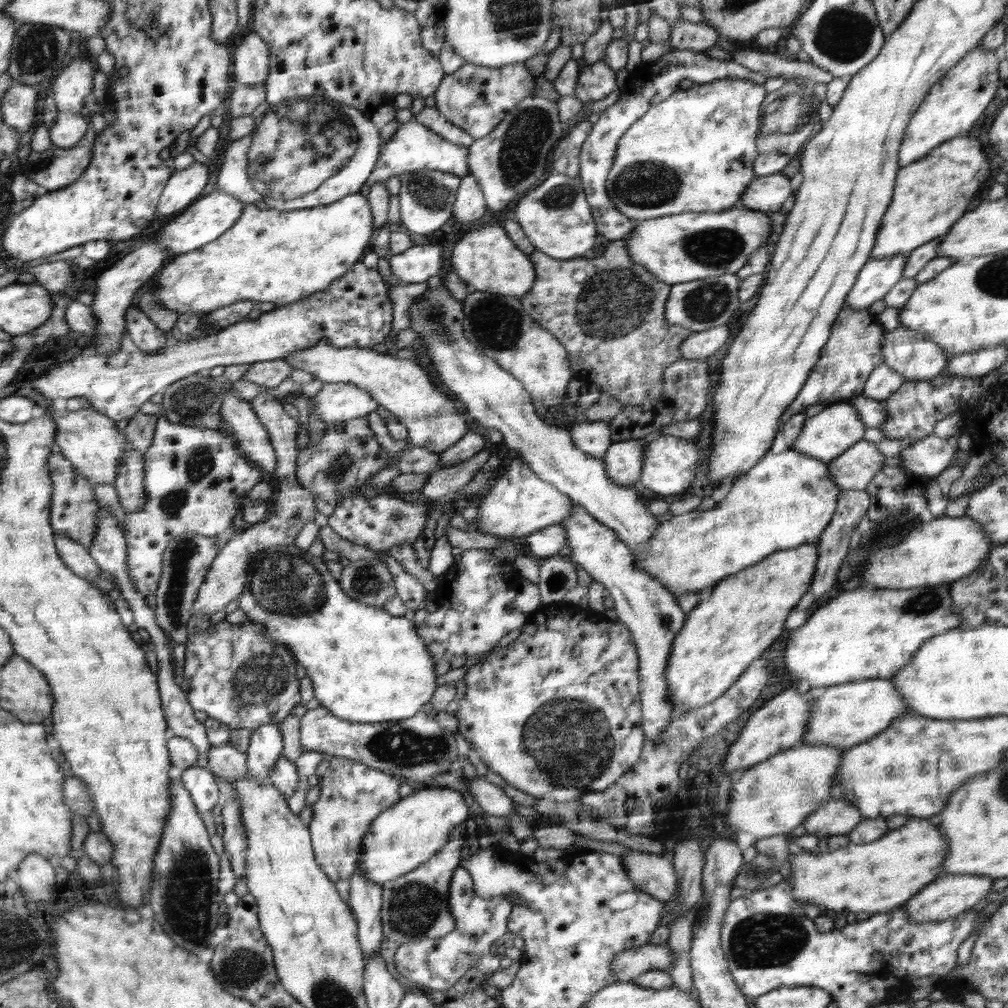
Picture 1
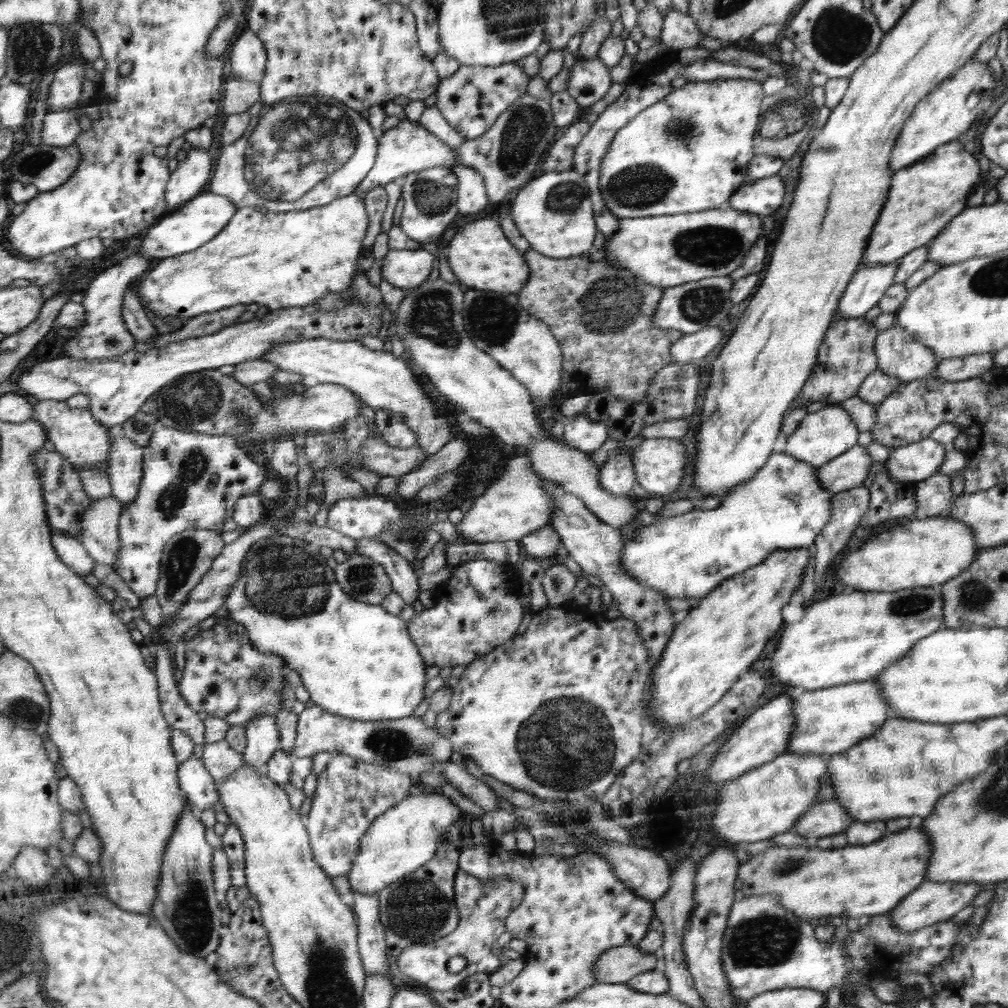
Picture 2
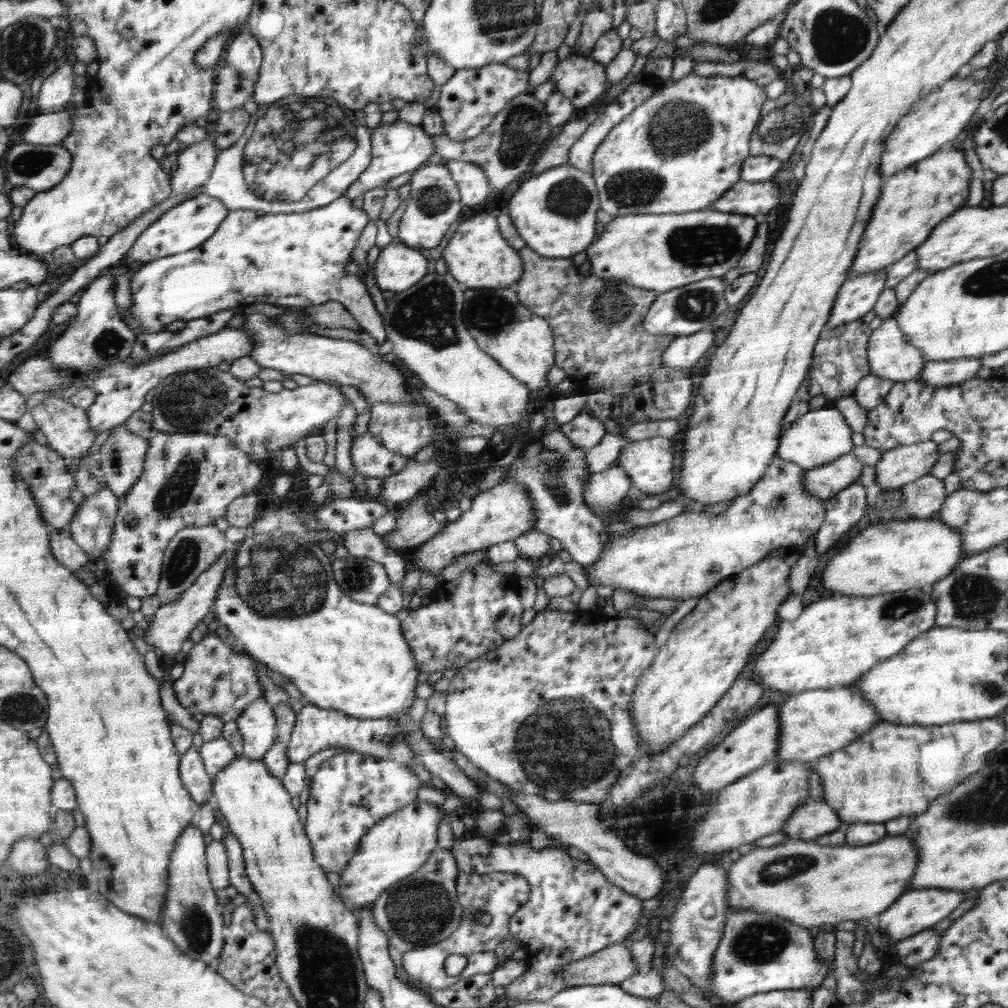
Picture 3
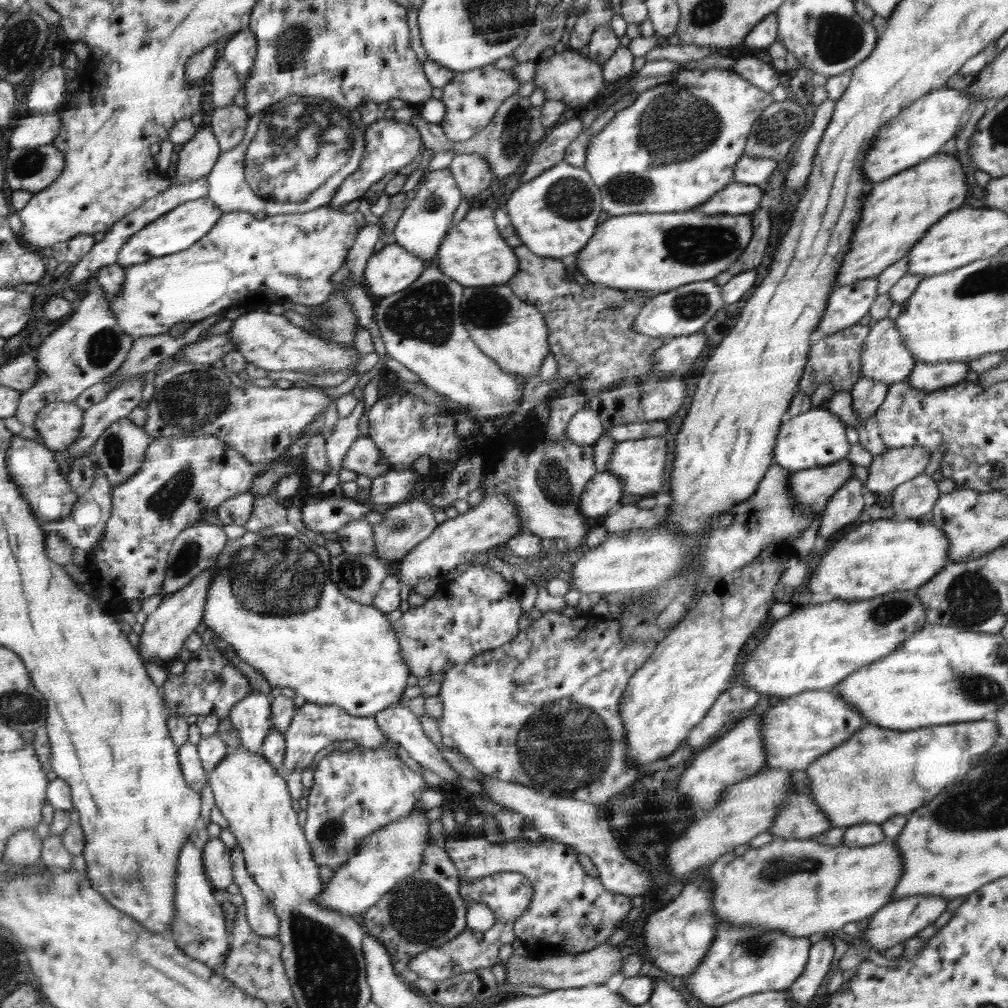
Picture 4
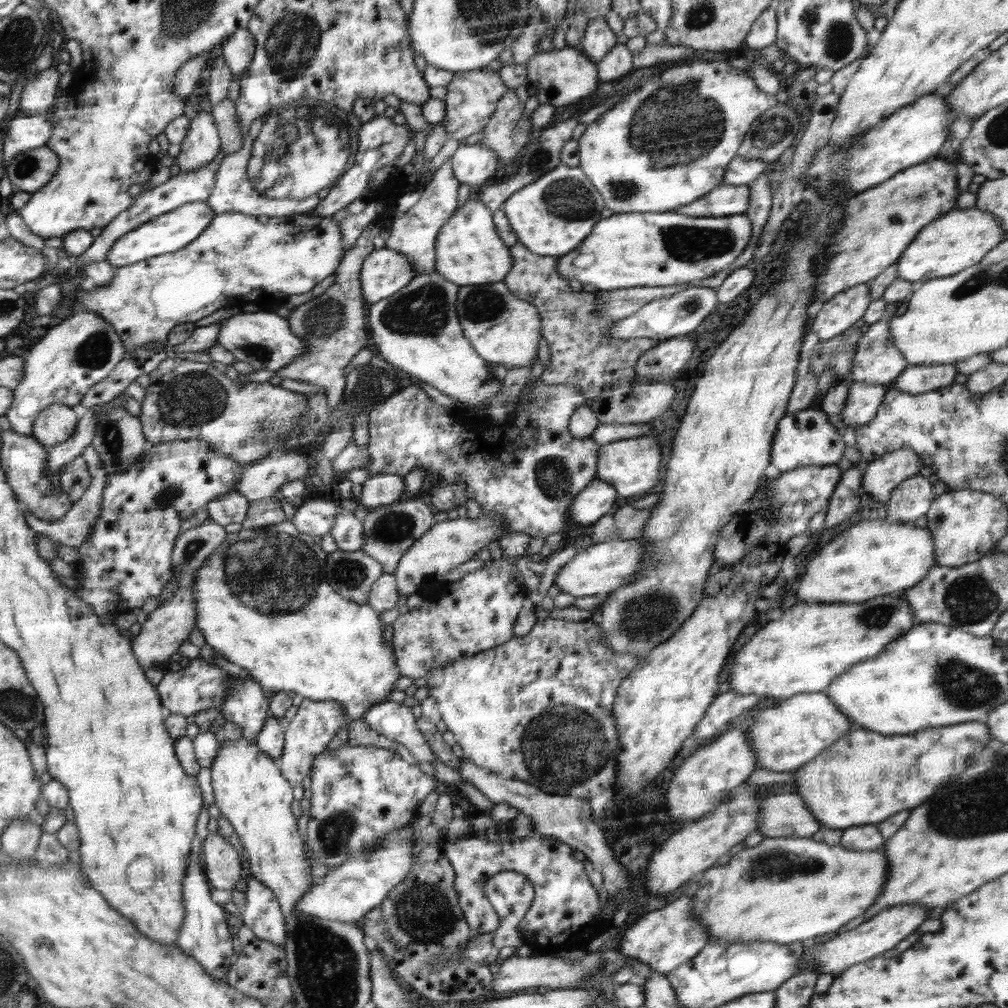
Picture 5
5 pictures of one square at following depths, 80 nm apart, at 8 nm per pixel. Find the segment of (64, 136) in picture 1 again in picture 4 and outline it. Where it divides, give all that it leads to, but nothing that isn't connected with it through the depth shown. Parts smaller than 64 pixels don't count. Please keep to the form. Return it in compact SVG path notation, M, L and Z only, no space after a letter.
M37 113L18 120L13 126L10 134L10 145L8 148L44 146L54 142L60 132L60 115L56 113Z

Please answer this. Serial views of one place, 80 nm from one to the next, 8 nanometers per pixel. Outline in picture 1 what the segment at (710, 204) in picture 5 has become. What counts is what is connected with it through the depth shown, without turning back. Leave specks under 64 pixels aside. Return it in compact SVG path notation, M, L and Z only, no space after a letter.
M778 172L755 178L740 197L738 205L743 205L750 210L759 210L764 214L771 214L780 210L790 194L792 194L790 179Z

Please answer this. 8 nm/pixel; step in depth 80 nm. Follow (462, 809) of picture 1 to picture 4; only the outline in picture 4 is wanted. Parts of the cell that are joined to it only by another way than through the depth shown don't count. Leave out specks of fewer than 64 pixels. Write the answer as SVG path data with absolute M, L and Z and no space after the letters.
M413 810L407 817L391 822L368 836L359 853L340 869L334 870L328 888L316 898L319 906L352 916L370 909L382 900L384 894L391 892L396 884L419 869L428 844L428 822L424 818L424 812Z

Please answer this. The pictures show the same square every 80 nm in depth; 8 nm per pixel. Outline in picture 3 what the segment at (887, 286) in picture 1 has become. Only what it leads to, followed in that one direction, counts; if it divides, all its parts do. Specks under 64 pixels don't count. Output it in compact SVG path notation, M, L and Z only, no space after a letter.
M888 267L847 279L837 292L825 328L836 328L847 322L862 319L868 314L882 291L886 289L887 270Z

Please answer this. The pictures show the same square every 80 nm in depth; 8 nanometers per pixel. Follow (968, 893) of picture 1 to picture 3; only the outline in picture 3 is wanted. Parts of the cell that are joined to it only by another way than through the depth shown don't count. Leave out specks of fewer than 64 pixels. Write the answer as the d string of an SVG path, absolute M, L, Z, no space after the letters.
M922 888L905 892L898 900L895 900L883 913L878 917L878 932L890 940L904 940L923 930L934 927L937 922L944 920L964 899L964 894L968 890L944 890L940 888Z

